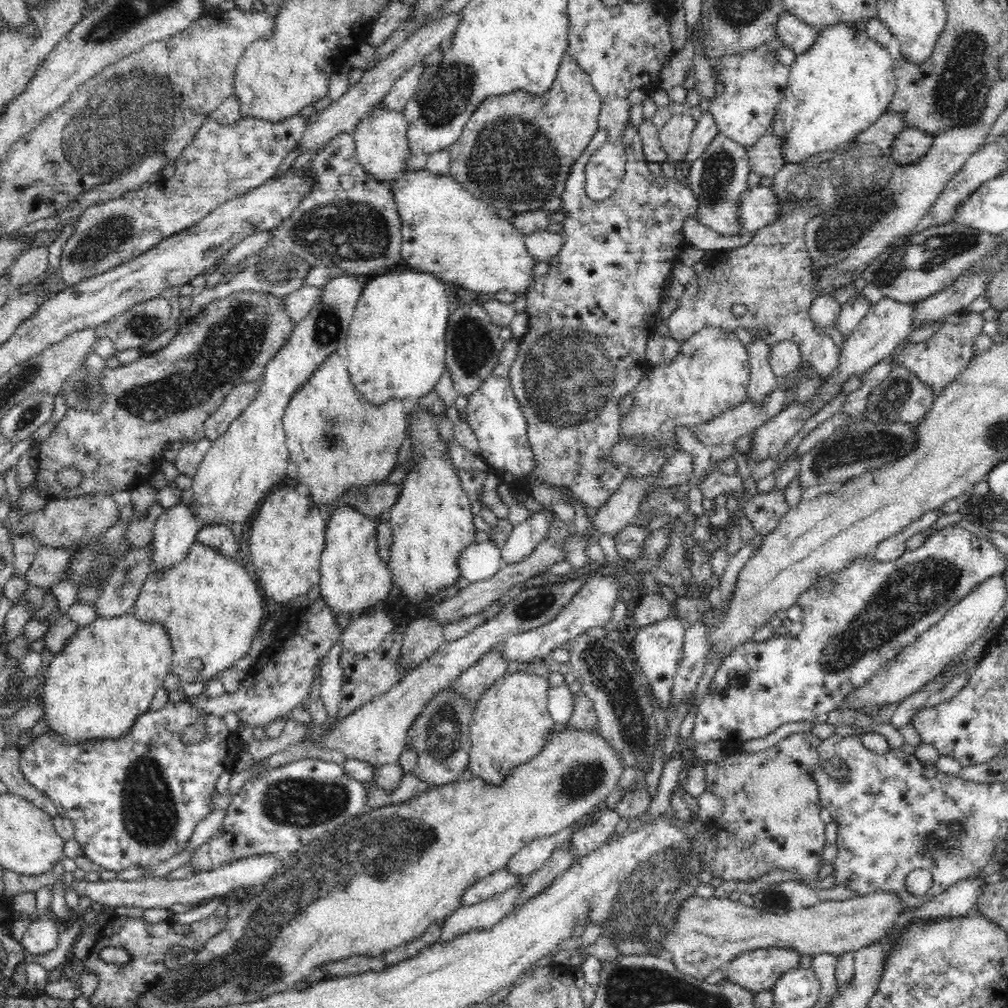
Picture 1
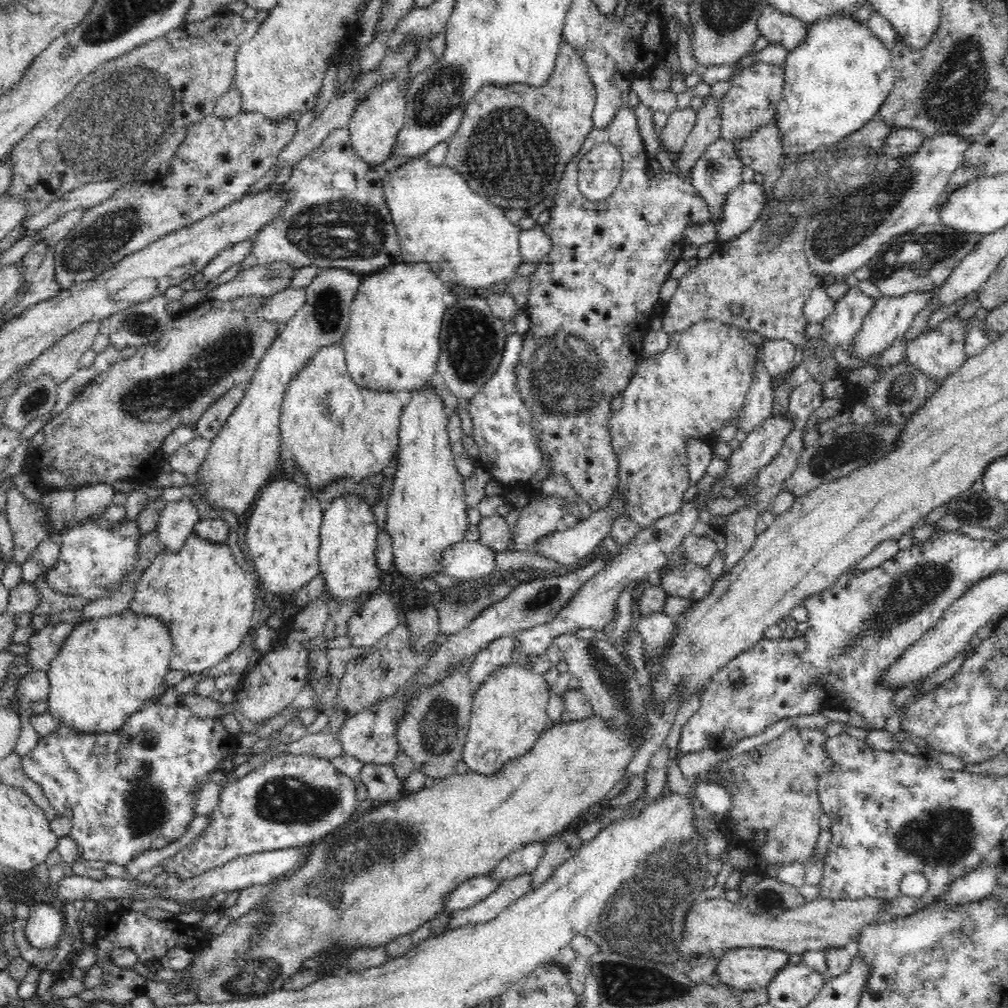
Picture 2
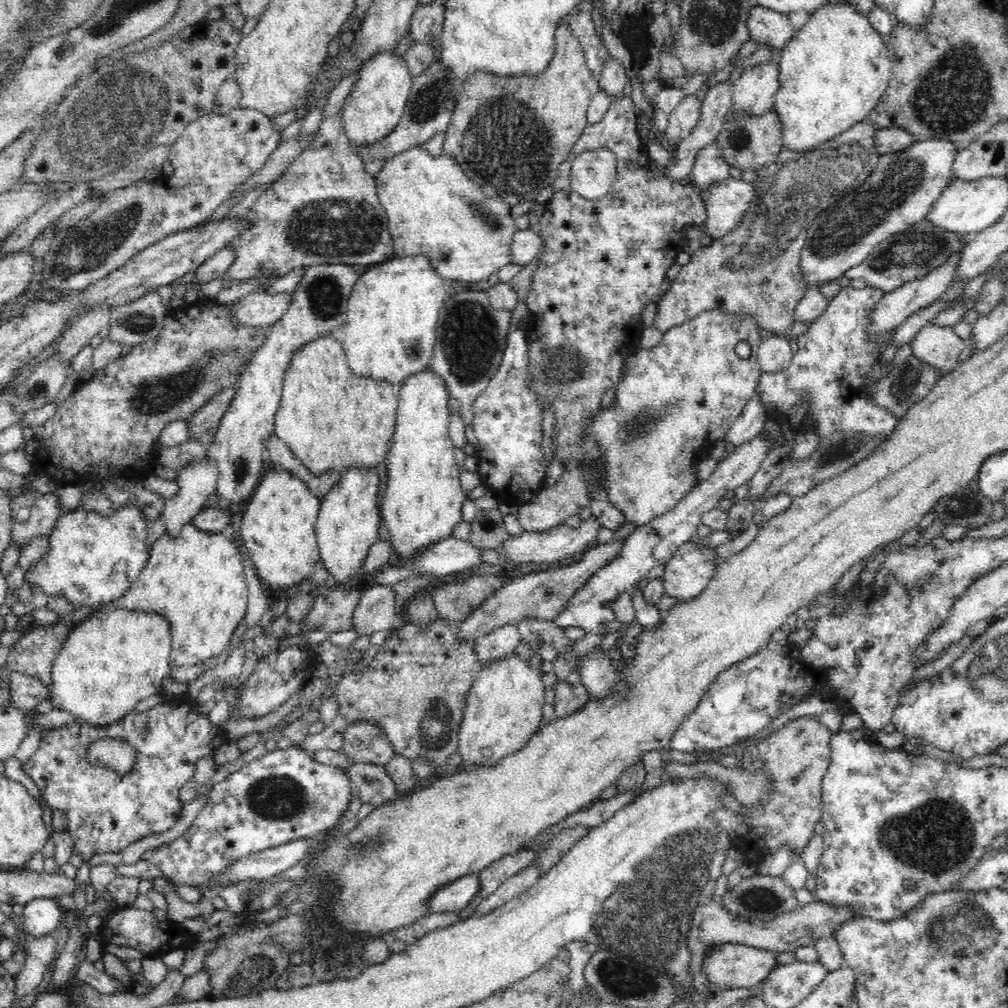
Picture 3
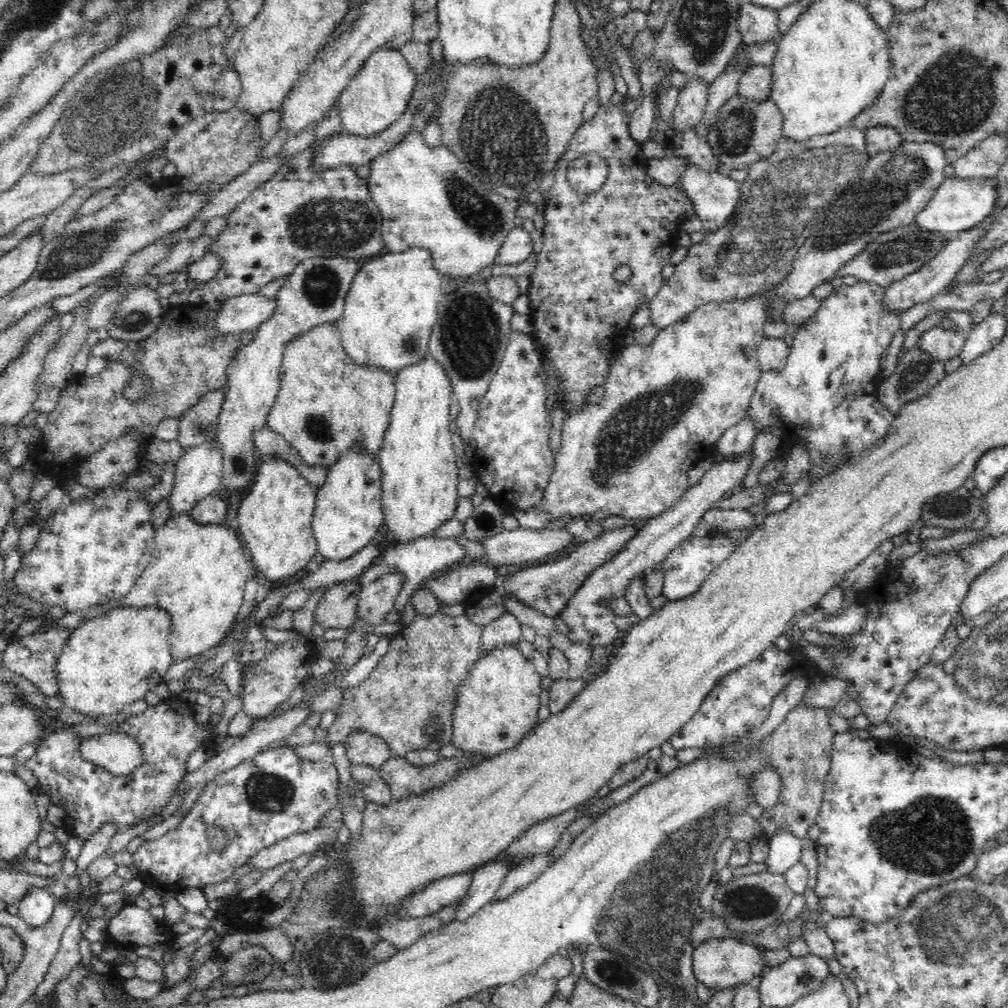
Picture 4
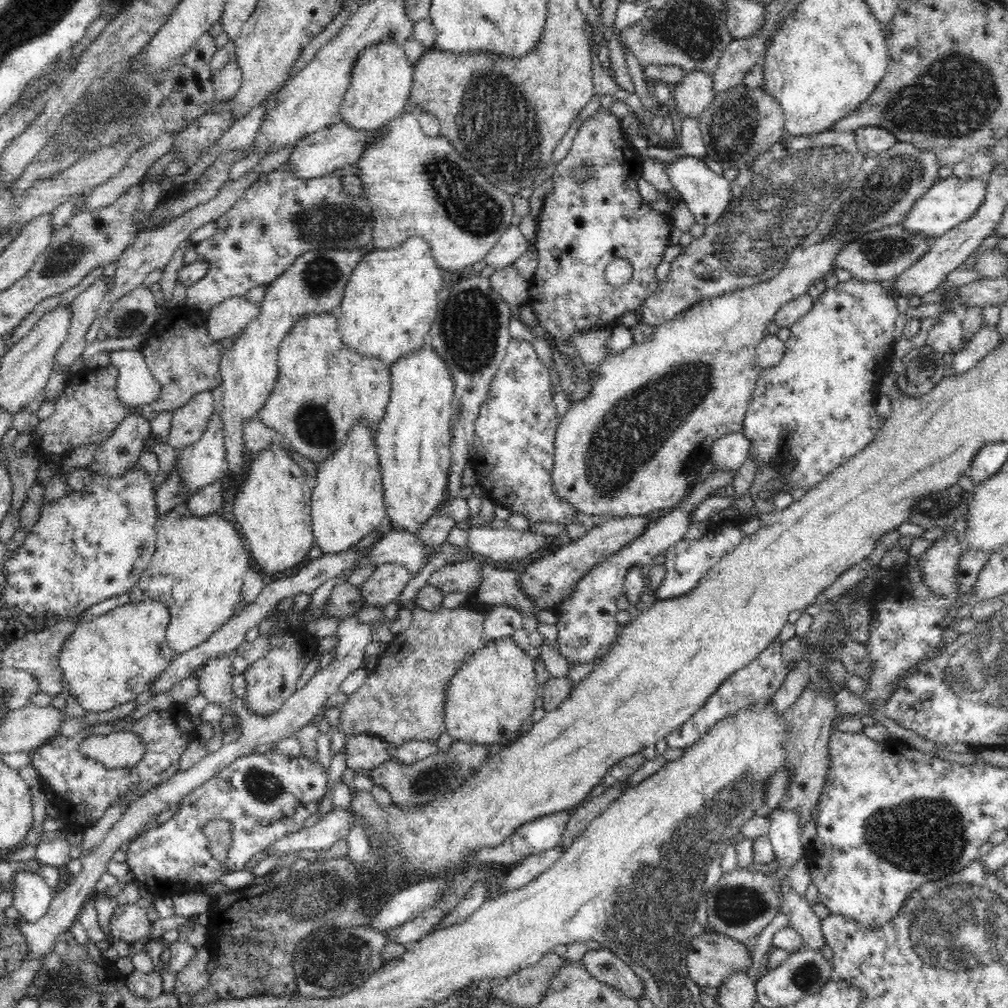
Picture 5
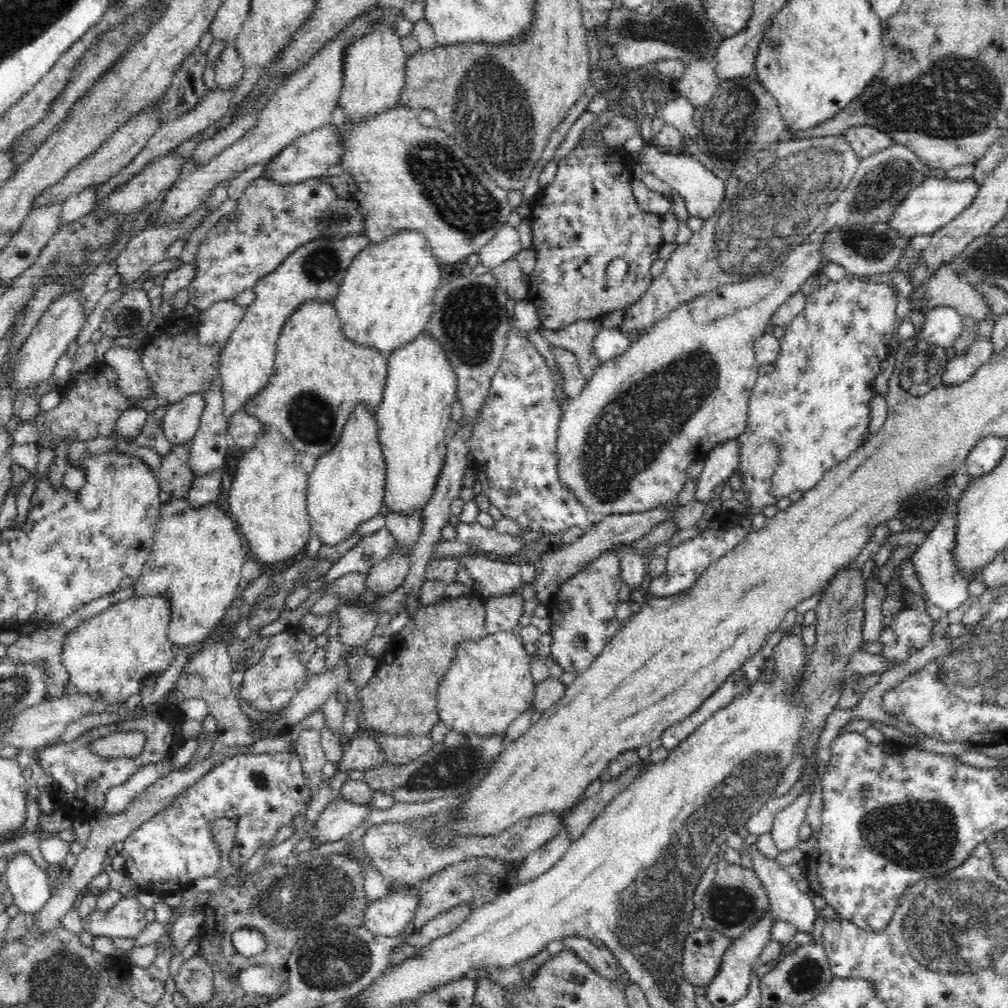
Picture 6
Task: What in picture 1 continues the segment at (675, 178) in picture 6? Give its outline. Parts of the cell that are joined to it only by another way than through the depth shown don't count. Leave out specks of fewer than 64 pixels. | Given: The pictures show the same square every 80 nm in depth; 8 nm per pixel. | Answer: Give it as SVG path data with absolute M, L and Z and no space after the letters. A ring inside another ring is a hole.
M749 186L741 192L737 218L745 232L756 232L768 223L773 223L782 212L777 196L772 189L763 186Z

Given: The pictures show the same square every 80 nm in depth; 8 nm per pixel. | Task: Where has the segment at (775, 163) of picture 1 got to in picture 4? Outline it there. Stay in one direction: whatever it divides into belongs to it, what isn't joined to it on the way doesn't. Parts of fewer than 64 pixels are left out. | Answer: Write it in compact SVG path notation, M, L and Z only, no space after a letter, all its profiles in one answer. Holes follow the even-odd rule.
M736 93L720 107L717 121L709 126L705 142L720 163L729 169L746 170L753 162L770 156L778 147L784 137L783 122L784 115L771 97L756 101Z

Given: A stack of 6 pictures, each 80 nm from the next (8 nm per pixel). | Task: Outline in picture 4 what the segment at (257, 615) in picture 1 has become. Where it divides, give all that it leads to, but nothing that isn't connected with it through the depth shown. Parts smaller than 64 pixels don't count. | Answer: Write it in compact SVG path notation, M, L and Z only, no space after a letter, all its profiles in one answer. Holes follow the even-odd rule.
M186 514L171 517L156 530L152 559L126 596L110 604L67 613L55 625L72 632L110 607L162 608L171 617L169 643L174 661L190 658L219 645L236 621L250 572L246 550L236 532L226 525L204 525Z

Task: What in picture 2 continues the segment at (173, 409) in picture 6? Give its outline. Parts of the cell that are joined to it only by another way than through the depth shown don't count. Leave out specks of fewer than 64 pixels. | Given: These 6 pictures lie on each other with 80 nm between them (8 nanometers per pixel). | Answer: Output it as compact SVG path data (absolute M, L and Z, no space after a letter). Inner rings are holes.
M232 387L224 396L221 396L195 424L196 436L206 440L214 440L221 431L226 420L237 408L237 404L244 398L245 389Z

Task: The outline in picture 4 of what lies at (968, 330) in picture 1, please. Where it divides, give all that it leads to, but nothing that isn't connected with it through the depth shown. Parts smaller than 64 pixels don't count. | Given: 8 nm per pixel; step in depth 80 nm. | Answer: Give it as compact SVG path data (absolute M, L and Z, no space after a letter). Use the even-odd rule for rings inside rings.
M932 327L923 332L917 342L924 353L946 362L958 356L965 345L966 335L960 329L944 329L943 327Z

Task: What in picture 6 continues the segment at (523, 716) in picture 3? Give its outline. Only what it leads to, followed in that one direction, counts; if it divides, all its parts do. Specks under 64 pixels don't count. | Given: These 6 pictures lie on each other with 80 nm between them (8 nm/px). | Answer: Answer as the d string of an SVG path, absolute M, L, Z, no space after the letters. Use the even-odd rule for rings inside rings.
M496 632L494 634L486 633L478 640L468 639L457 644L454 658L451 660L450 668L445 672L445 675L442 676L437 690L437 709L439 712L439 717L449 729L452 729L456 732L466 733L466 735L474 733L474 735L500 735L504 737L506 728L508 728L510 722L512 722L512 720L516 720L516 718L518 718L522 712L526 712L528 708L531 708L531 704L533 703L535 695L535 682L531 673L531 656L528 655L524 645L525 643L521 637L513 634L513 632Z

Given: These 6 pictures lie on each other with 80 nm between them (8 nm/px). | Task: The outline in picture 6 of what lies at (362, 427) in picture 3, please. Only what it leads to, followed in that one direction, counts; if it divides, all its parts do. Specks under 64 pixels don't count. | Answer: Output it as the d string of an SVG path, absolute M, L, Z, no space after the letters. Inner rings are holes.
M304 301L286 319L277 342L274 372L267 385L245 404L245 411L262 424L278 429L299 453L319 457L338 442L350 413L358 403L364 403L375 414L383 399L387 370L386 357L380 351L354 343L344 335L332 302Z

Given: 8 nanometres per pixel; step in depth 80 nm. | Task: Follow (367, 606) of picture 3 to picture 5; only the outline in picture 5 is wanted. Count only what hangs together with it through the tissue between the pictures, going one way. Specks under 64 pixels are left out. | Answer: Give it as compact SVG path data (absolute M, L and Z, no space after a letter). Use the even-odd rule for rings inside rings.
M381 564L361 586L362 602L382 610L400 596L411 578L408 567L402 564Z

